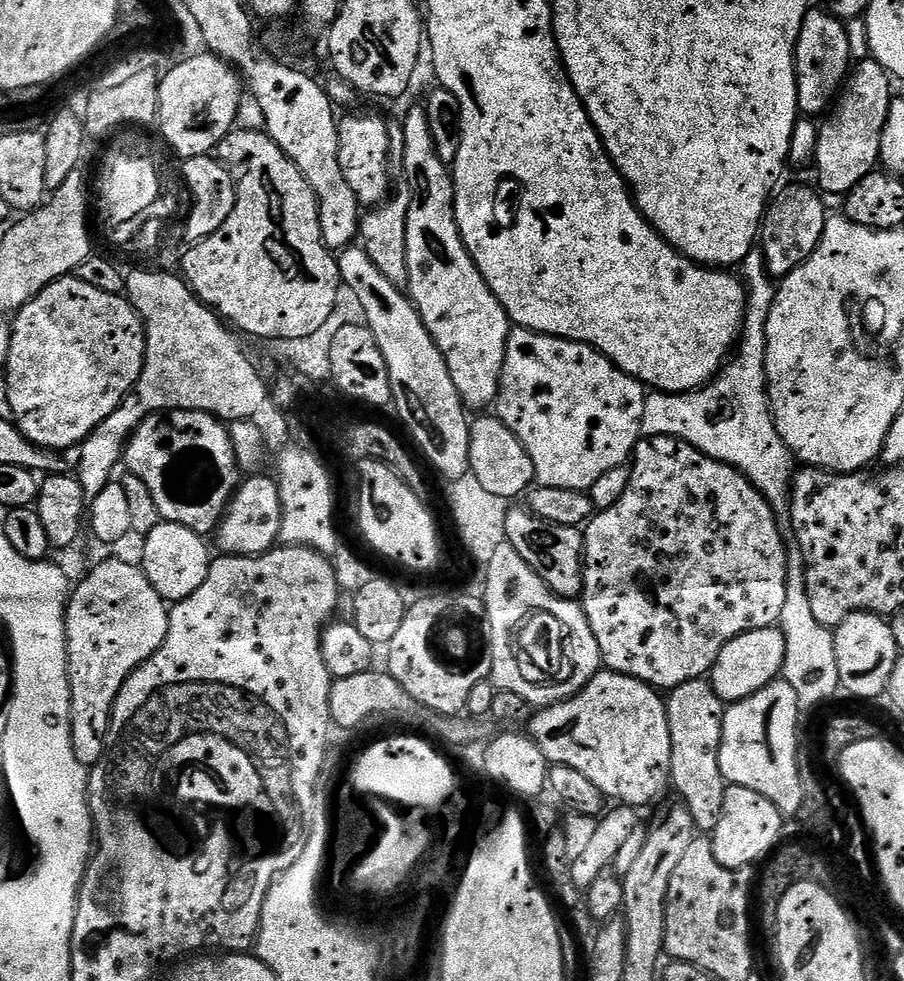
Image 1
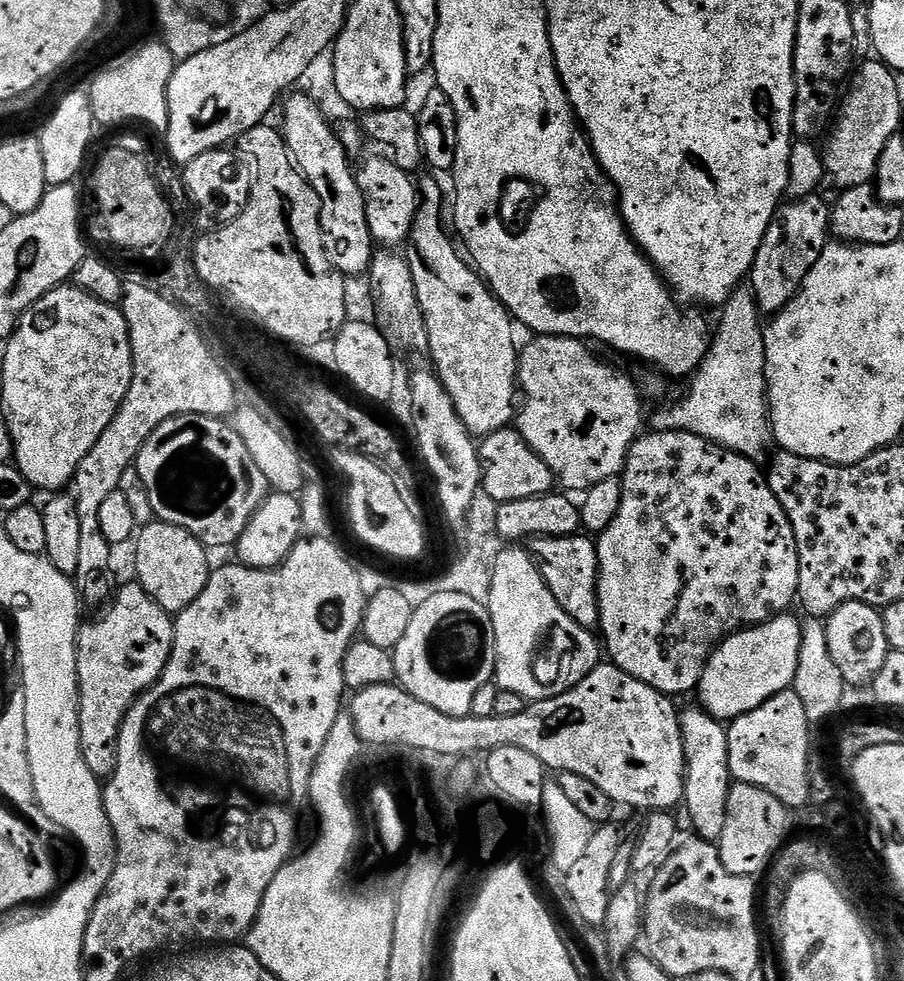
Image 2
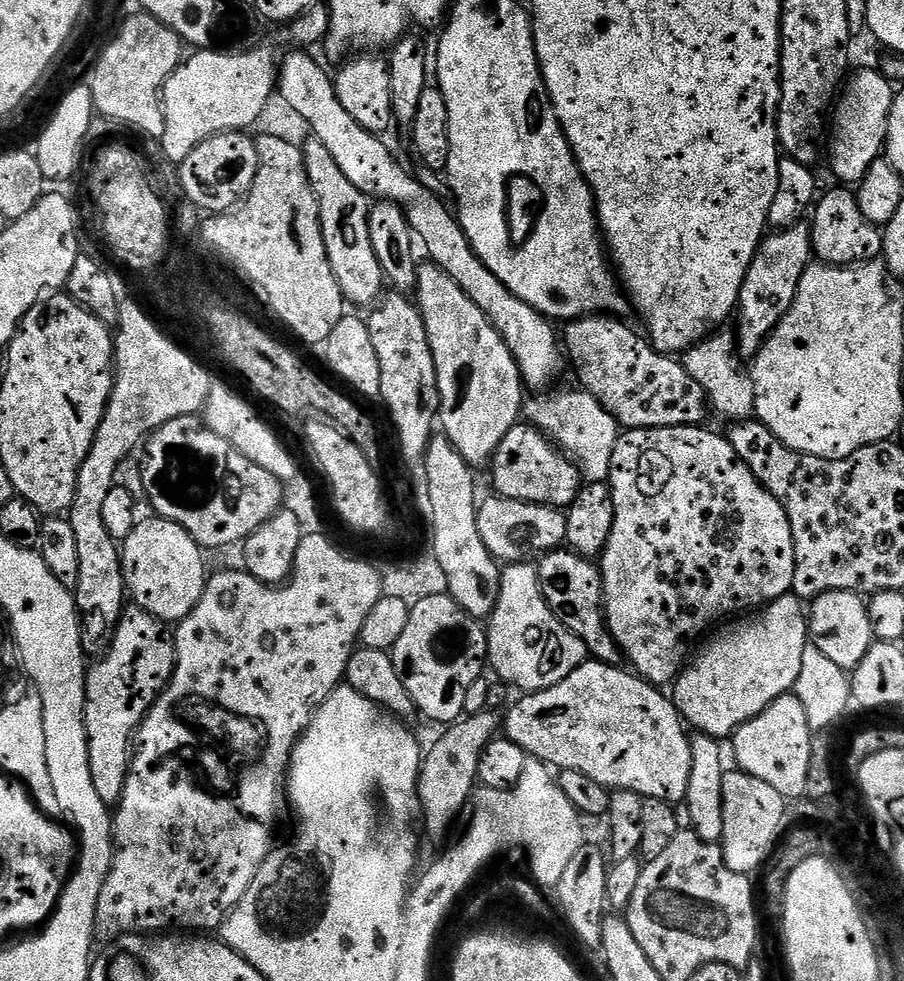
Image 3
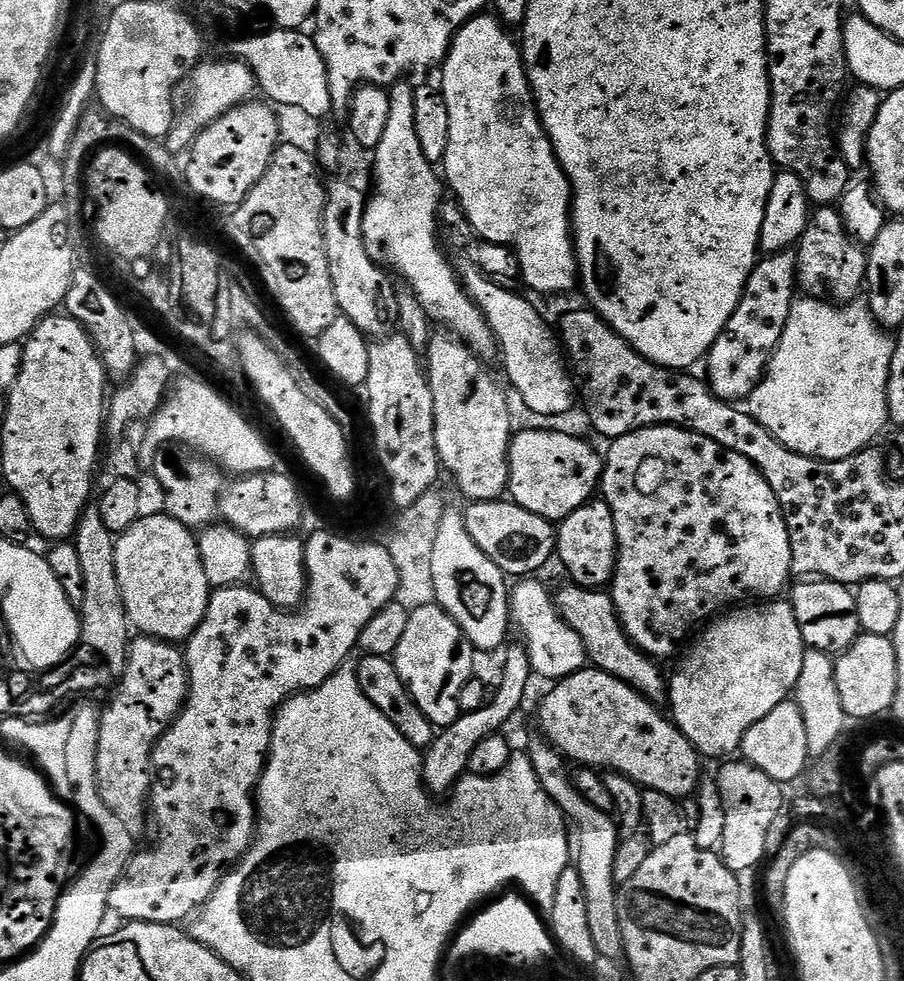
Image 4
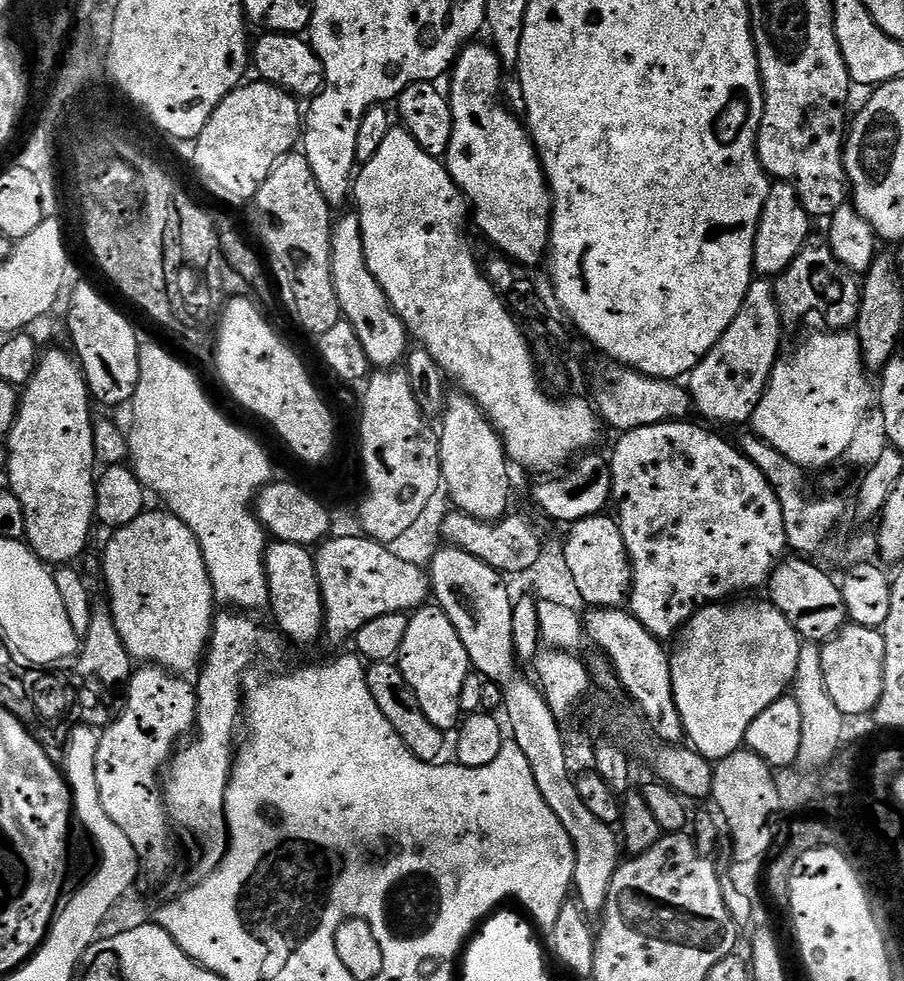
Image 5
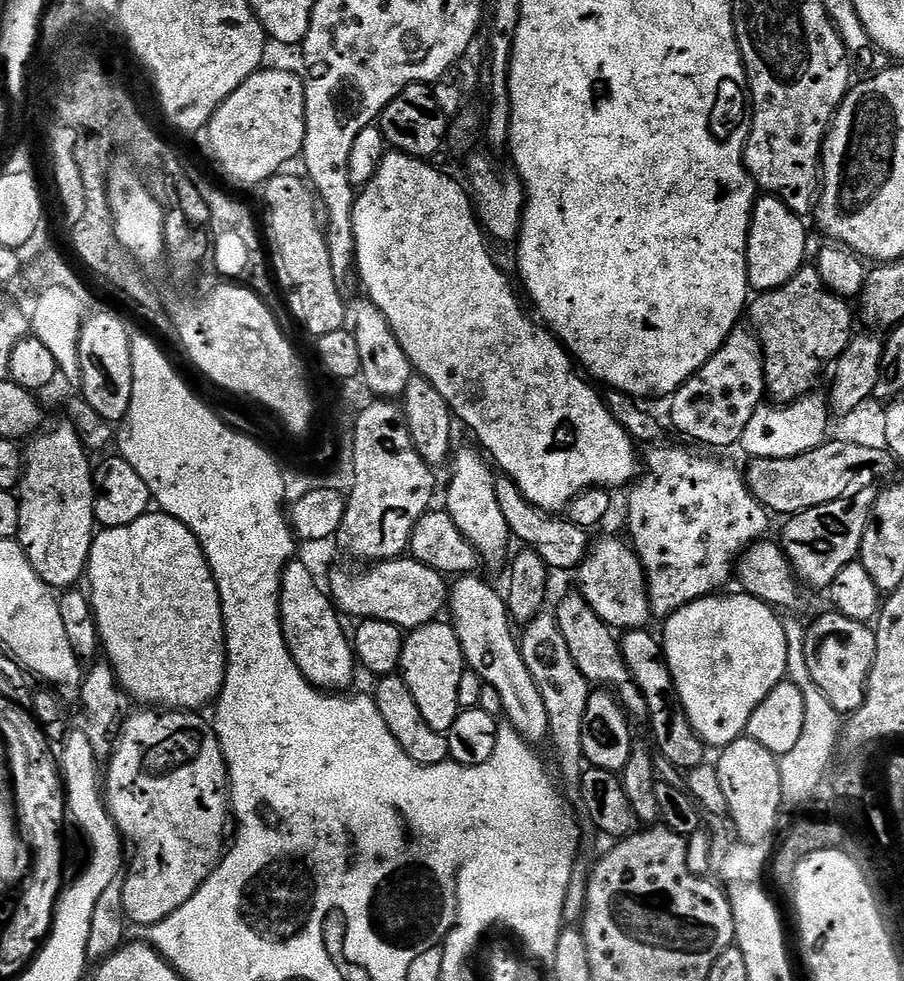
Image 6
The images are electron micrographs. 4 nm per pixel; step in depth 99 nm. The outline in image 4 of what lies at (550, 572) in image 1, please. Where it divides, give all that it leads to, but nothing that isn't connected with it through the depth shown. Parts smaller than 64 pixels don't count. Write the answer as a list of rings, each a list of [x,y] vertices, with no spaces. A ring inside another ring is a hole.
[[[565,583],[560,593],[555,593],[554,603],[561,618],[574,630],[584,643],[591,667],[600,668],[614,678],[626,682],[631,688],[637,688],[651,704],[668,704],[668,685],[666,676],[660,673],[661,665],[647,656],[641,648],[624,632],[611,595],[607,591],[595,588],[582,588],[578,584]]]

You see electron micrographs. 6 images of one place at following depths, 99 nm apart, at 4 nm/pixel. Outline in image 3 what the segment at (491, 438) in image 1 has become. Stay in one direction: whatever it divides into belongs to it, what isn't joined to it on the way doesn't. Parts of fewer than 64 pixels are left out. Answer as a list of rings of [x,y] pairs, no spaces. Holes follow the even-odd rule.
[[[518,422],[502,438],[498,450],[492,456],[492,484],[495,495],[509,496],[531,504],[545,504],[551,508],[567,509],[580,493],[582,477],[576,463],[570,459],[539,428],[528,422]]]

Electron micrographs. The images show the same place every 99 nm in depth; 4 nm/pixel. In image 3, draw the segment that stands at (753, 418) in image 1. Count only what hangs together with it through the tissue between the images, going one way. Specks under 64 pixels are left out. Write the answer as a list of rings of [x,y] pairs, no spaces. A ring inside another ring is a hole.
[[[717,330],[705,340],[695,344],[683,353],[684,369],[702,386],[708,394],[708,402],[713,413],[725,416],[728,422],[739,422],[749,419],[756,411],[754,382],[747,371],[744,372],[736,351],[736,338],[731,331]]]

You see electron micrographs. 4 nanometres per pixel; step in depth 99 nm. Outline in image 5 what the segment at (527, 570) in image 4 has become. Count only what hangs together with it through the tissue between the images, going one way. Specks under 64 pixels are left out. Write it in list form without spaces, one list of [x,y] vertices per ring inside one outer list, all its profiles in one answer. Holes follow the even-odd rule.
[[[452,510],[442,522],[439,535],[445,545],[466,550],[466,554],[486,562],[486,566],[501,574],[507,574],[507,572],[517,574],[529,570],[542,553],[540,536],[536,533],[535,526],[526,517],[515,516],[515,514],[509,514],[504,519],[492,523],[470,518],[470,514],[465,512]]]

